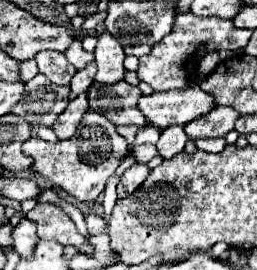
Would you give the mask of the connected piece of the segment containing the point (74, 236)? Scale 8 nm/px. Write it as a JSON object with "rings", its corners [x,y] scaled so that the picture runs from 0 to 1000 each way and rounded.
{"rings":[[[144,752],[113,789],[105,811],[144,826],[144,870],[160,885],[214,885],[237,907],[292,907],[323,937],[354,937],[362,922],[339,907],[331,878],[300,856],[292,826],[245,774],[214,752]]]}

